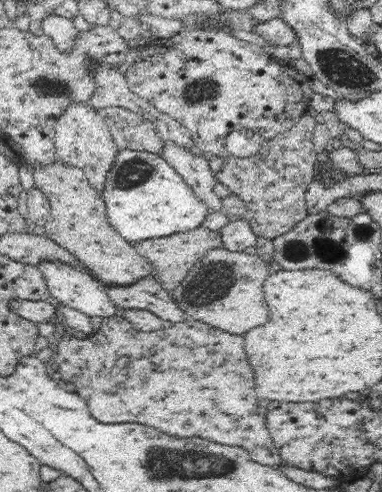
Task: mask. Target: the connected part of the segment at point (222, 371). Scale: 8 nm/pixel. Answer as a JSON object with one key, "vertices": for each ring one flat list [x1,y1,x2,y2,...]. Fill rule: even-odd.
{"vertices":[[121,314,103,318,97,322,95,330,97,344,103,350,103,372,99,372,99,376,107,376,107,400,115,396,115,416,103,416,103,404,87,404,93,418,105,424,137,422,179,438,197,436,217,444,243,447,255,462,265,466,278,468,287,464,274,445,266,417,257,413,259,400,253,388,253,368,243,348,243,336,227,334,194,319,173,323,168,329,144,333,135,329]]}

